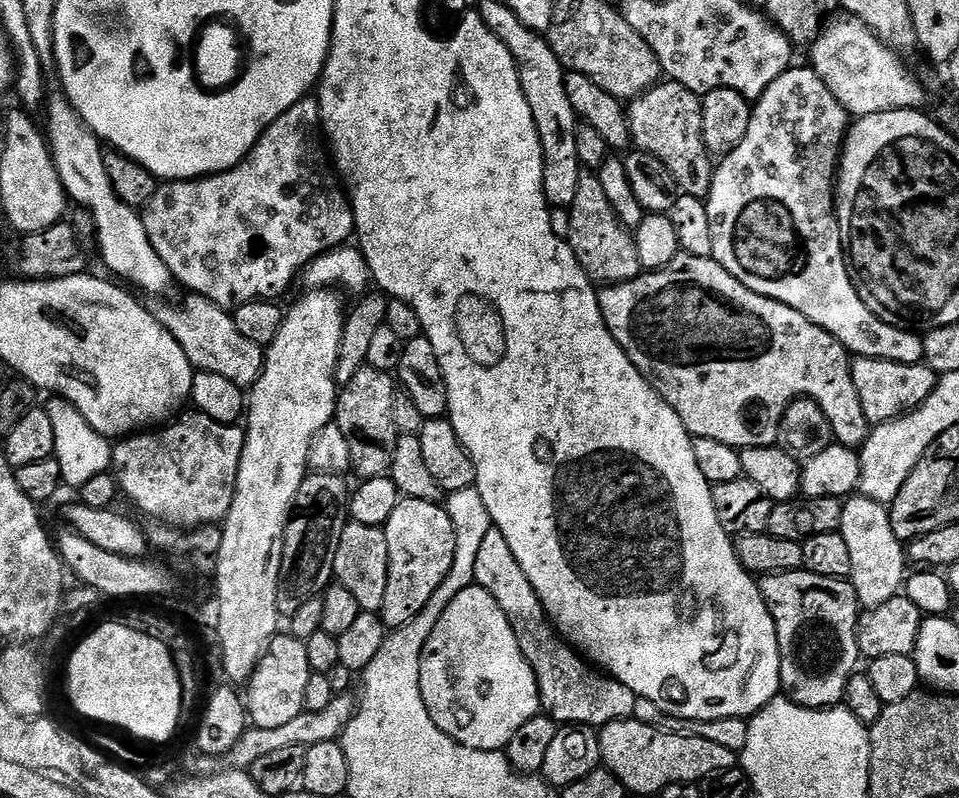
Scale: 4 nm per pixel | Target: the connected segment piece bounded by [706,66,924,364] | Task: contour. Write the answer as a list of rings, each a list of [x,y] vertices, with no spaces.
[[[793,66],[787,72],[783,72],[774,82],[770,82],[768,89],[761,94],[759,100],[755,101],[750,118],[750,130],[746,130],[746,138],[742,138],[742,142],[738,142],[736,149],[715,165],[712,174],[712,188],[706,197],[710,214],[710,234],[714,237],[712,259],[719,262],[727,272],[734,274],[734,278],[738,278],[738,282],[742,282],[742,286],[754,290],[754,294],[762,294],[766,298],[782,302],[786,306],[798,310],[798,314],[810,318],[810,322],[822,326],[822,330],[829,332],[841,346],[848,349],[849,353],[856,356],[882,358],[890,362],[918,364],[924,359],[923,335],[907,328],[890,326],[886,322],[882,322],[870,311],[866,302],[862,302],[862,298],[858,298],[858,290],[848,273],[849,263],[844,250],[844,239],[840,233],[840,219],[836,217],[838,188],[834,181],[838,176],[838,165],[849,127],[850,117],[847,110],[841,106],[838,98],[834,98],[834,94],[830,94],[826,82],[822,82],[822,78],[818,78],[818,74],[810,66],[804,66],[804,68]]]

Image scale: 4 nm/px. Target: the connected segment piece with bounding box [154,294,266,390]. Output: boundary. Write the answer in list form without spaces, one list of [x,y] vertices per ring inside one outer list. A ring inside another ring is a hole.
[[[192,294],[187,298],[189,300],[181,308],[171,308],[164,304],[160,309],[155,309],[154,315],[160,325],[182,346],[193,369],[222,374],[222,378],[230,378],[230,382],[234,382],[239,388],[251,389],[264,369],[265,349],[242,338],[242,334],[238,334],[238,326],[225,309],[202,296]]]

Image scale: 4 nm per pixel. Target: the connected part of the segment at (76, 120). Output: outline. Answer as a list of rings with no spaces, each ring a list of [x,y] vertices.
[[[49,95],[47,108],[46,138],[52,149],[52,161],[69,201],[73,205],[81,204],[86,211],[92,212],[96,240],[100,243],[100,256],[104,259],[105,266],[113,272],[111,275],[121,276],[116,277],[121,281],[129,280],[124,282],[133,289],[141,288],[144,292],[164,292],[168,287],[173,287],[174,281],[166,262],[162,262],[154,246],[150,246],[143,215],[137,209],[126,206],[126,202],[122,202],[122,198],[114,194],[114,186],[110,186],[110,174],[106,174],[104,161],[105,145],[84,125],[84,119],[74,110],[67,96]]]

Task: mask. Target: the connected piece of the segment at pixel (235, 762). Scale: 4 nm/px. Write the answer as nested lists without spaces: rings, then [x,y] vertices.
[[[351,691],[342,692],[335,696],[322,710],[313,712],[304,711],[298,714],[298,718],[293,718],[291,722],[286,722],[283,726],[273,726],[270,730],[247,727],[244,729],[242,738],[234,742],[232,749],[226,754],[227,763],[231,767],[246,770],[254,766],[254,762],[277,750],[283,750],[290,746],[302,746],[308,749],[310,746],[318,746],[318,742],[339,741],[343,736],[346,726],[350,724],[356,713],[358,703],[357,697]]]

